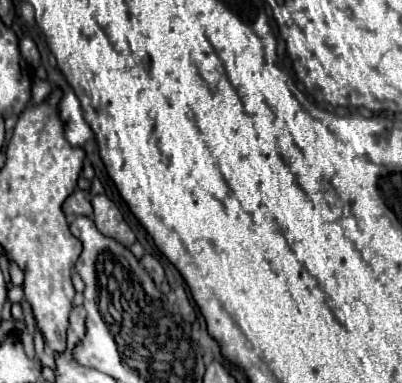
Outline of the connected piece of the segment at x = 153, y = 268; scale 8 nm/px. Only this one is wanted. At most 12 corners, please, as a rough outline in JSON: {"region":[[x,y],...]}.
{"region":[[152,255],[142,257],[142,265],[160,287],[164,269]]}

